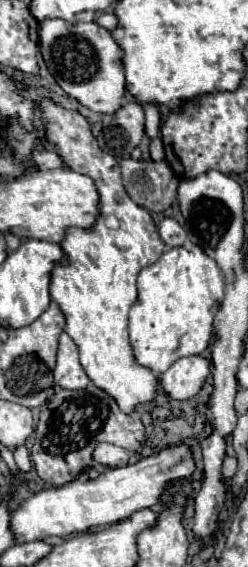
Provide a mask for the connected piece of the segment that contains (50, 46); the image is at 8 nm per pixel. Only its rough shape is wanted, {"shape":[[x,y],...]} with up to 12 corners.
{"shape":[[40,22],[60,88],[114,114],[126,100],[122,48],[98,22]]}

